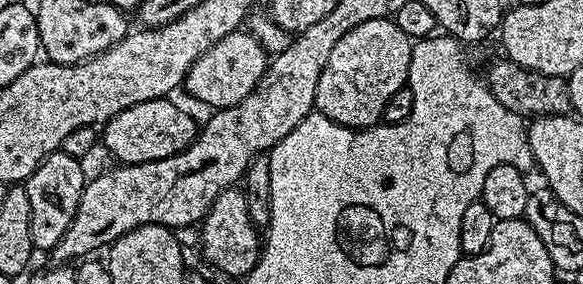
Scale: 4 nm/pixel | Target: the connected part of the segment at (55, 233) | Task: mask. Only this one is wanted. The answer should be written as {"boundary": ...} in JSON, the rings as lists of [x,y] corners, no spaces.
{"boundary":[[[55,152],[49,154],[36,168],[36,172],[32,172],[32,176],[26,179],[24,185],[28,192],[28,200],[32,204],[32,244],[35,251],[53,251],[54,246],[64,236],[64,232],[68,232],[68,224],[72,224],[72,220],[76,216],[82,189],[85,188],[88,181],[88,174],[82,171],[82,165],[83,163],[79,159]]]}

